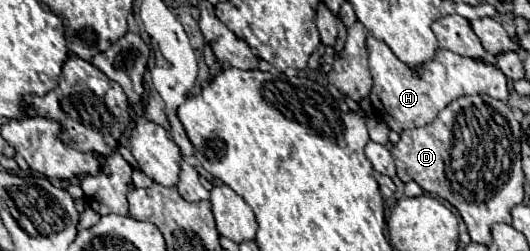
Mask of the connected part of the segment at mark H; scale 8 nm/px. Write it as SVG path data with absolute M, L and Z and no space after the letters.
M373 35L367 37L367 51L369 51L369 71L373 75L373 93L377 95L381 117L385 119L387 127L393 131L415 129L425 123L431 123L439 111L443 111L451 101L463 95L489 95L501 101L509 99L507 91L507 77L497 69L497 65L489 61L477 61L471 57L461 57L453 51L439 49L433 61L421 65L421 77L415 71L399 61L395 53Z

